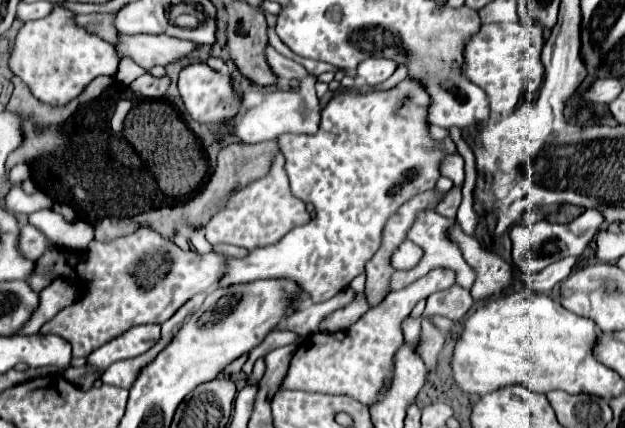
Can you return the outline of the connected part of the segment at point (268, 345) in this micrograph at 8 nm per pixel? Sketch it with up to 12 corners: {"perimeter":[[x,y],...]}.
{"perimeter":[[285,328],[273,330],[257,346],[243,366],[247,378],[253,374],[257,358],[287,344],[299,344],[303,338]]}

